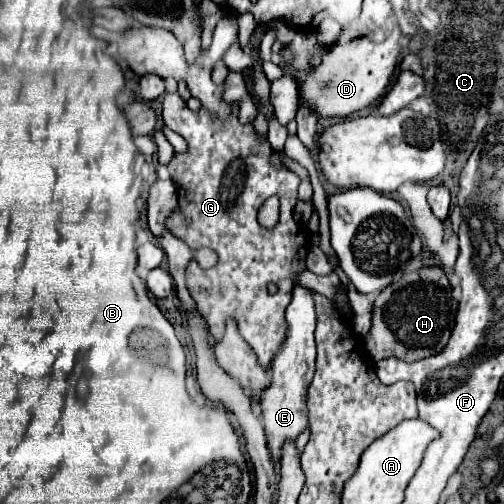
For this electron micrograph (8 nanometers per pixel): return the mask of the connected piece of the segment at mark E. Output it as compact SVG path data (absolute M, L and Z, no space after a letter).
M296 286L292 292L292 302L286 308L288 320L288 334L284 340L282 350L272 360L272 384L262 392L262 424L268 438L268 450L272 456L274 466L280 466L280 452L284 442L296 440L308 428L308 406L306 406L306 392L314 376L314 360L316 360L316 344L314 344L314 328L316 328L316 312L310 290Z

